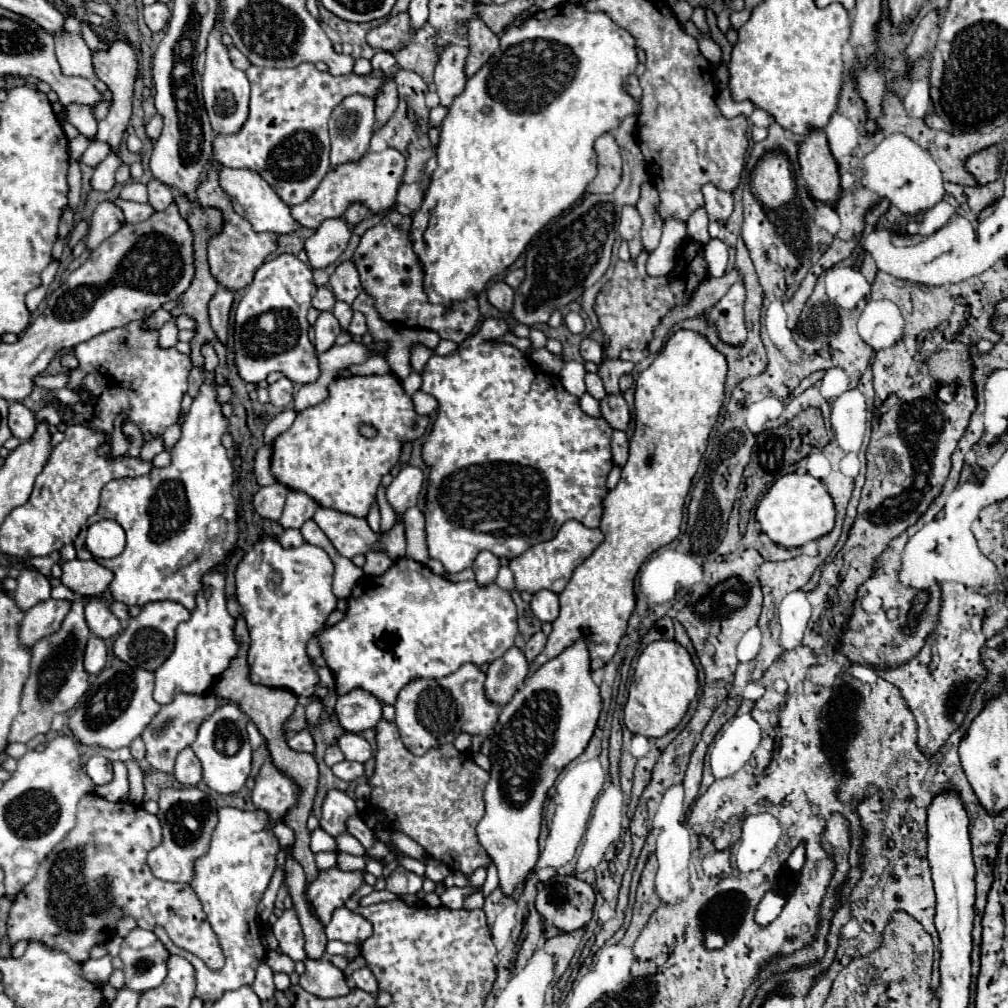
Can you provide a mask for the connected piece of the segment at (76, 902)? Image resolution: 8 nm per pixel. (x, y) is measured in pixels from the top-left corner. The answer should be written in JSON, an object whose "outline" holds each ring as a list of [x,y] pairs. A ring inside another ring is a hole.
{"outline":[[[85,793],[77,807],[77,825],[69,831],[69,835],[43,859],[43,863],[37,869],[35,879],[21,889],[21,893],[15,897],[13,907],[9,911],[7,919],[7,937],[9,943],[15,945],[19,941],[37,939],[43,941],[63,953],[67,953],[75,963],[83,963],[89,959],[89,953],[95,945],[101,945],[109,941],[115,935],[115,923],[123,915],[131,915],[137,919],[137,925],[141,929],[153,931],[157,925],[165,927],[171,941],[197,955],[205,961],[209,969],[221,969],[223,967],[223,951],[219,949],[219,941],[207,923],[207,915],[203,913],[201,901],[195,897],[195,891],[189,883],[167,883],[157,879],[149,865],[147,865],[147,853],[161,843],[161,825],[159,819],[151,813],[147,813],[141,805],[121,801],[121,803],[109,803],[107,799],[99,797],[97,793]]]}

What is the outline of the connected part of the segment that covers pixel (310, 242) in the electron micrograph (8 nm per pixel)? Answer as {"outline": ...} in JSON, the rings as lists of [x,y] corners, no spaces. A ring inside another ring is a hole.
{"outline":[[[327,219],[305,241],[311,269],[325,269],[339,259],[351,237],[351,227],[343,219]]]}

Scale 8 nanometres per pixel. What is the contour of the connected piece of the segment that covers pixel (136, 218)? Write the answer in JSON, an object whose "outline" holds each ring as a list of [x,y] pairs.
{"outline":[[[115,199],[115,205],[123,211],[127,223],[145,221],[147,217],[151,217],[155,213],[155,209],[151,209],[149,203],[133,203],[133,201],[125,201],[125,199]]]}

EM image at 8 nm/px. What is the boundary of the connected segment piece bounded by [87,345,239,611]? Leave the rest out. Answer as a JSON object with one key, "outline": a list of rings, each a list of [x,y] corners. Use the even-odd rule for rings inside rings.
{"outline":[[[203,345],[203,357],[205,357],[205,383],[201,385],[199,397],[193,399],[193,405],[189,409],[189,415],[185,423],[181,425],[181,439],[177,441],[175,449],[171,451],[171,465],[169,467],[151,467],[151,473],[143,477],[123,477],[109,481],[101,491],[101,505],[97,513],[87,521],[89,525],[101,519],[113,519],[117,521],[125,535],[127,545],[125,551],[113,559],[95,559],[107,569],[115,573],[115,579],[111,581],[109,589],[115,597],[115,601],[121,601],[125,605],[145,605],[151,601],[175,601],[181,603],[185,609],[195,609],[195,597],[203,587],[203,577],[211,573],[215,567],[225,565],[231,549],[235,547],[235,539],[239,533],[237,527],[237,501],[233,497],[233,463],[227,455],[227,449],[221,443],[221,437],[227,431],[227,421],[221,413],[221,407],[215,397],[215,383],[213,383],[213,371],[219,363],[215,349],[211,345]],[[211,521],[221,521],[221,543],[215,543],[215,547],[207,553],[203,553],[203,545],[207,541],[207,525]]]}

